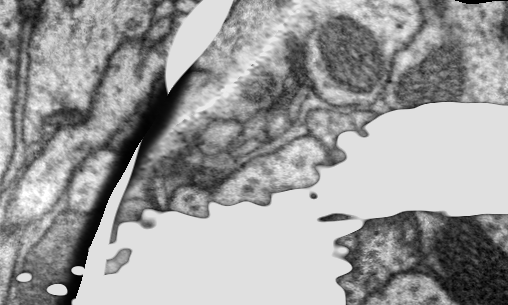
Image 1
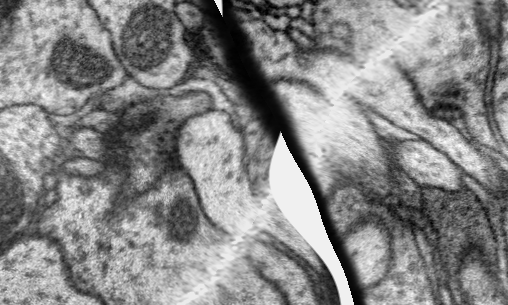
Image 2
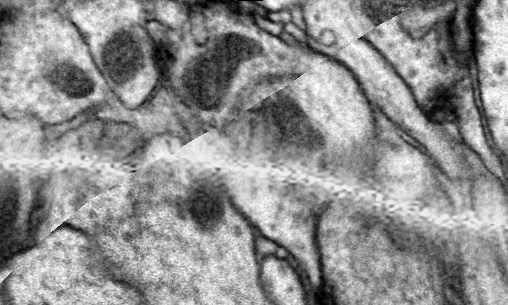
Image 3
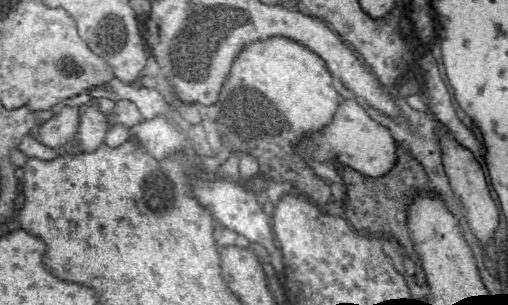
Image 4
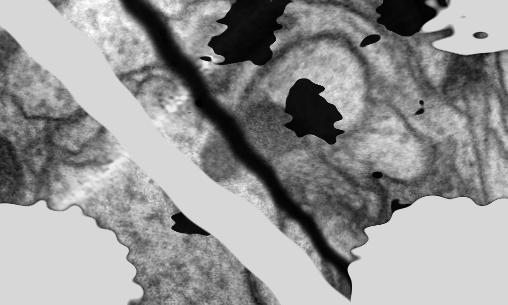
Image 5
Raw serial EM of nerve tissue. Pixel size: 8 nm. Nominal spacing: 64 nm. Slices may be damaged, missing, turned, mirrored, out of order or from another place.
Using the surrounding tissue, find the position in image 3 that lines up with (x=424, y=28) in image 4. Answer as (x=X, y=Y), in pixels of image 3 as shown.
(x=463, y=52)

